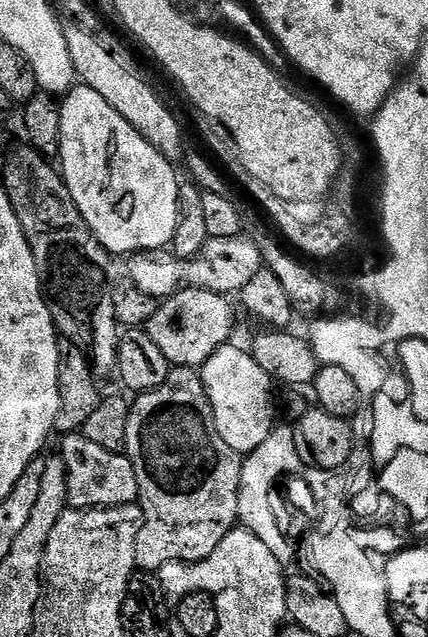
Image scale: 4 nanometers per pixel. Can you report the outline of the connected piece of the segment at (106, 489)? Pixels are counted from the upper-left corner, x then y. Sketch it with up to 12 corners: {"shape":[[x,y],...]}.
{"shape":[[64,435],[63,498],[75,510],[129,508],[128,453]]}

